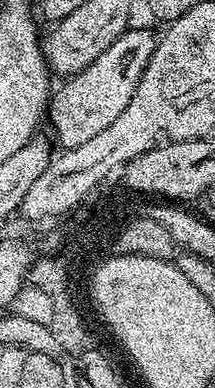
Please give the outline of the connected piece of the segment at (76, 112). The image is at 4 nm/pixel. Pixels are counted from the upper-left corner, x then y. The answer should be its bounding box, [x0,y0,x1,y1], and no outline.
[47,30,158,150]

